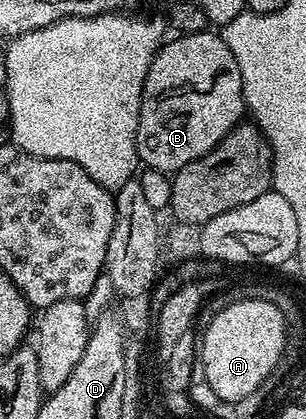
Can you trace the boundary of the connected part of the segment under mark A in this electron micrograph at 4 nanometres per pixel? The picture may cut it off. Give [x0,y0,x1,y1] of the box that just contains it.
[200,299,287,402]

